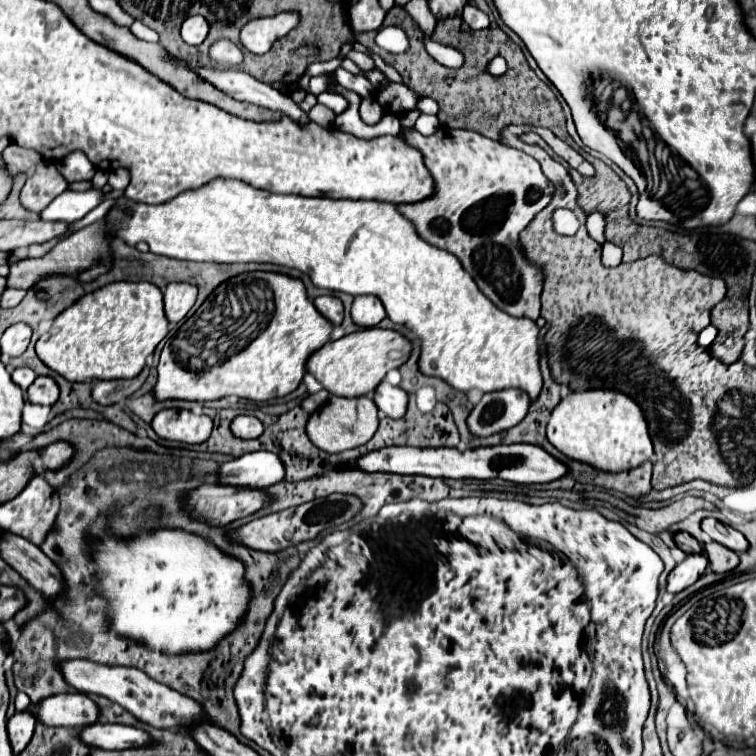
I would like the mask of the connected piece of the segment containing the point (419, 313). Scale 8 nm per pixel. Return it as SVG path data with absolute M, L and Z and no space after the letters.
M211 181L209 185L203 185L201 189L195 191L185 191L181 195L177 195L175 199L171 199L169 203L163 205L145 205L145 203L135 203L129 201L127 197L119 197L117 205L111 209L111 213L107 215L107 219L111 219L111 227L117 229L117 237L123 239L127 245L137 245L139 241L147 241L151 251L155 255L165 255L171 259L183 259L183 261L197 261L197 263L273 263L273 265L283 265L289 269L297 269L301 273L307 273L313 281L315 287L321 289L329 289L329 291L341 291L341 293L349 293L353 297L357 297L359 293L371 293L375 297L381 299L387 317L399 325L409 327L419 339L421 339L421 359L419 359L419 369L425 375L435 375L445 379L451 387L459 389L459 391L471 391L471 389L479 389L483 393L489 391L501 391L507 387L519 387L523 391L529 393L531 399L537 399L543 379L541 379L541 371L539 371L539 327L535 325L535 321L531 319L517 319L507 315L505 311L497 309L477 287L477 283L469 277L469 273L461 267L459 259L455 255L451 255L449 251L441 251L433 245L429 245L427 241L423 241L413 223L409 219L405 219L395 205L391 203L381 203L381 201L351 201L351 199L327 199L327 197L297 197L297 195L275 195L269 191L261 191L255 189L247 183L241 181Z

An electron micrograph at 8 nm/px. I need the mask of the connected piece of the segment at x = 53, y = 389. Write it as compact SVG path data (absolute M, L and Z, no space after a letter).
M37 377L27 389L29 403L35 405L53 405L59 397L59 387L51 377Z

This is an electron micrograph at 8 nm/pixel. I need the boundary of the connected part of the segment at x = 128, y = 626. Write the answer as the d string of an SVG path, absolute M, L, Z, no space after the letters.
M159 529L159 531L153 531L153 533L139 533L135 535L133 539L129 541L115 541L111 537L105 537L101 541L101 545L97 547L97 555L95 555L95 565L105 571L105 587L101 589L101 595L109 601L109 619L111 619L111 627L115 633L119 635L125 635L133 641L141 641L145 643L147 647L153 647L153 649L163 649L165 653L195 653L195 651L207 651L211 649L213 645L217 645L225 635L229 635L237 625L239 621L243 619L245 611L247 611L247 601L249 601L249 583L245 581L245 567L241 561L237 559L231 559L227 555L223 555L215 545L211 545L209 541L205 541L203 537L199 535L191 535L191 533L185 533L185 531L177 531L177 529Z

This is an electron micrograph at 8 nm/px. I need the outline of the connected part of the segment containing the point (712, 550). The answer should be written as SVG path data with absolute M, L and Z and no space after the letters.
M709 541L709 543L703 543L703 547L707 551L711 569L715 573L727 573L739 565L739 555L733 553L731 549L725 549L725 545L717 541Z

